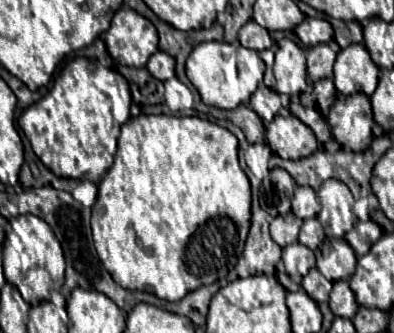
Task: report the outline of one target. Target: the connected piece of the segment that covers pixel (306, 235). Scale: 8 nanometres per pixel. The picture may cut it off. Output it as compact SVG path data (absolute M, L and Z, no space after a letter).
M313 217L313 219L305 219L301 233L299 233L299 243L307 245L309 249L315 249L321 241L325 239L325 233L321 229L321 223Z

